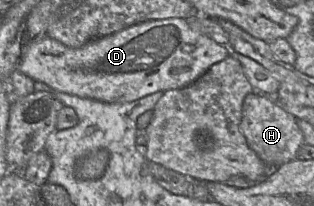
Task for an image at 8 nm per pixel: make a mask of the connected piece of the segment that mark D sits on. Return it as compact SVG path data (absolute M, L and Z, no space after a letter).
M168 18L132 25L116 33L93 39L79 48L65 46L50 37L32 40L23 46L18 69L34 81L43 82L58 92L104 103L130 103L156 92L187 87L229 54L229 46L219 45L194 31L187 19Z

